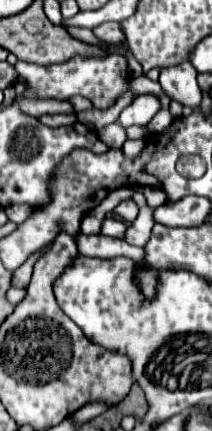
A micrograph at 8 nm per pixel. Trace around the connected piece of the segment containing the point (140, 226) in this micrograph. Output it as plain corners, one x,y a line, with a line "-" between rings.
131,187
134,191
132,199
139,208
139,215
137,219
133,221
133,225
127,229
127,237
125,241
131,243
131,245
137,245
137,247
145,247
149,237
151,237
151,229
155,225
155,219
153,219
153,207
147,205
147,201
142,191
139,191
139,187

